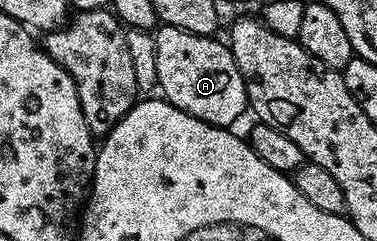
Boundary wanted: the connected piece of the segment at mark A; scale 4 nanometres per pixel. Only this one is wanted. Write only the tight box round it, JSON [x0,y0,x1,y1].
[154,25,248,127]

